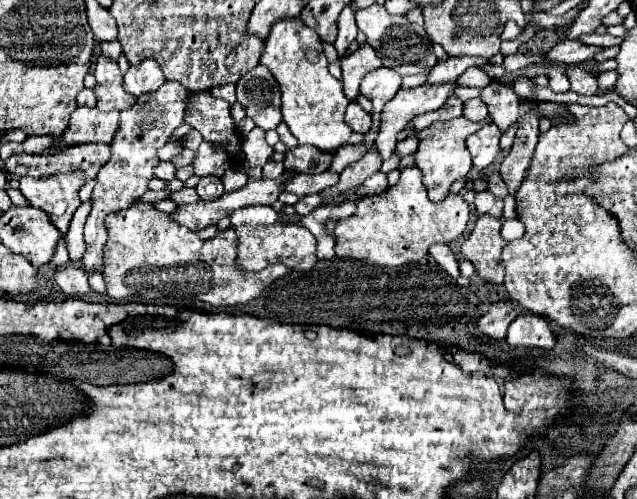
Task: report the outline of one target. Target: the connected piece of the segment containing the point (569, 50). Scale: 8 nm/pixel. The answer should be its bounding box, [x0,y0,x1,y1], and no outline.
[545,40,605,66]

